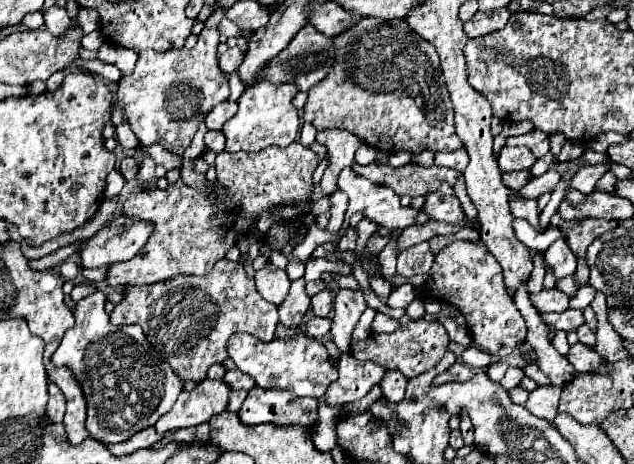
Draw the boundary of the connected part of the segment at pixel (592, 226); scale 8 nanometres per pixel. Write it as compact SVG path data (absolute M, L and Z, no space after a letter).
M586 217L580 221L580 225L576 225L574 229L566 231L566 243L572 249L572 253L578 259L586 259L586 249L588 245L598 237L604 235L612 229L618 227L618 221L608 221L608 219L594 219L594 217Z

